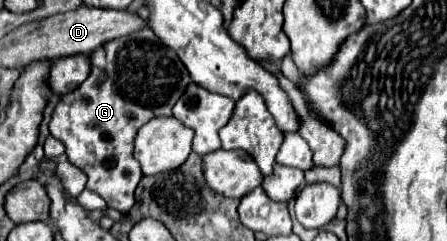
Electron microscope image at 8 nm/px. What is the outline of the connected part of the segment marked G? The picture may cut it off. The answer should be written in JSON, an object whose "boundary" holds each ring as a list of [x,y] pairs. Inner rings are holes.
{"boundary":[[[143,28],[131,36],[111,40],[101,48],[93,50],[89,78],[79,84],[79,88],[61,98],[49,122],[51,136],[63,142],[67,158],[87,174],[87,188],[97,192],[109,208],[115,208],[119,212],[129,212],[133,208],[133,192],[143,176],[139,162],[133,156],[133,142],[137,130],[155,116],[171,116],[171,108],[183,96],[189,80],[189,72],[179,60],[179,56],[169,46],[165,46],[151,32],[151,28]]]}

